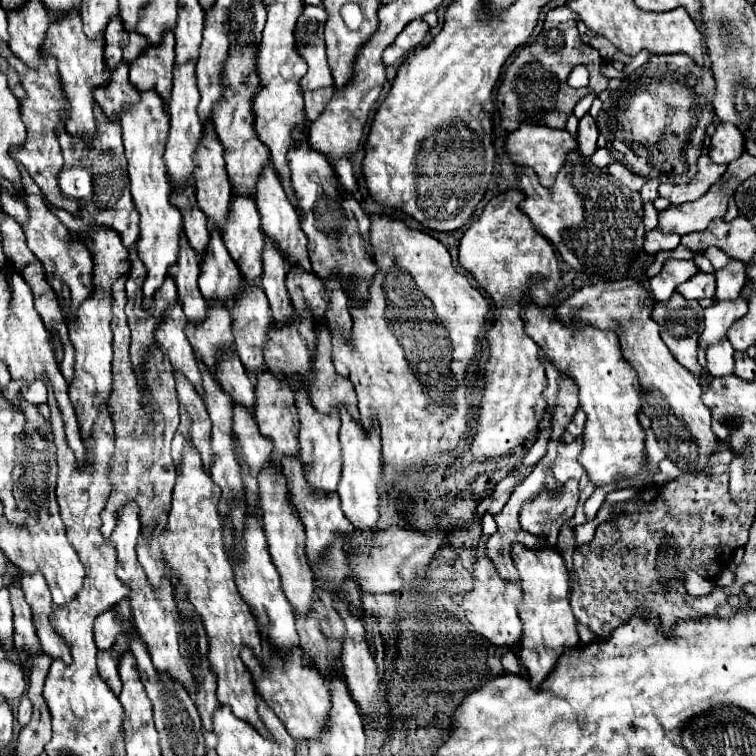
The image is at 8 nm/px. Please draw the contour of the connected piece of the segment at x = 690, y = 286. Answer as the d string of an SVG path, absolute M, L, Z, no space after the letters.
M699 271L697 275L693 275L685 283L681 283L677 287L677 291L687 299L703 299L703 297L713 299L713 295L715 295L715 275Z

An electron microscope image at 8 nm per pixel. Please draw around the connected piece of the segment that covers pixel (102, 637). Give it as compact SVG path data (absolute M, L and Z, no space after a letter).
M105 611L103 615L99 615L99 619L95 619L95 643L99 651L109 649L115 643L117 635L121 633L123 633L123 627L115 623L115 617L111 611Z

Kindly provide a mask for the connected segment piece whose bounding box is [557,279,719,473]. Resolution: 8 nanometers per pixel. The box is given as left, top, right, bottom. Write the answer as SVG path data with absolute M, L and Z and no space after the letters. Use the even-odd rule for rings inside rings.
M635 279L621 281L601 281L575 291L563 305L557 307L561 319L575 325L593 325L599 329L615 329L621 341L623 357L637 371L641 385L641 407L651 419L651 429L657 435L659 447L665 451L667 459L675 461L681 469L689 473L703 471L709 457L717 451L719 441L711 431L711 413L701 401L699 379L689 373L659 337L659 325L651 319L651 307L655 299L647 287ZM569 311L569 315L567 315Z

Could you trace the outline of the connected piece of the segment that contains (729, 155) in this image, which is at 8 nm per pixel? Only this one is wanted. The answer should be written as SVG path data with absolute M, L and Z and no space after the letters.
M721 123L711 139L709 157L715 163L731 163L743 153L743 133L733 123Z

